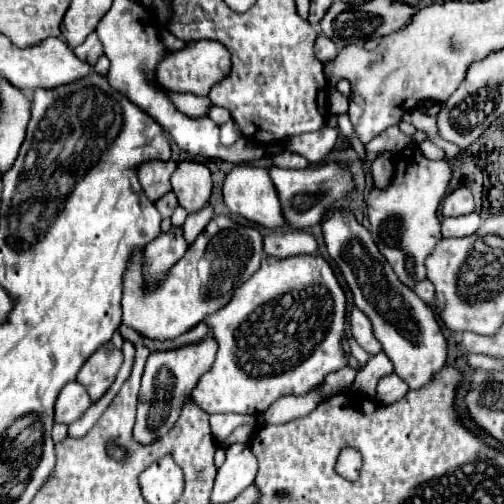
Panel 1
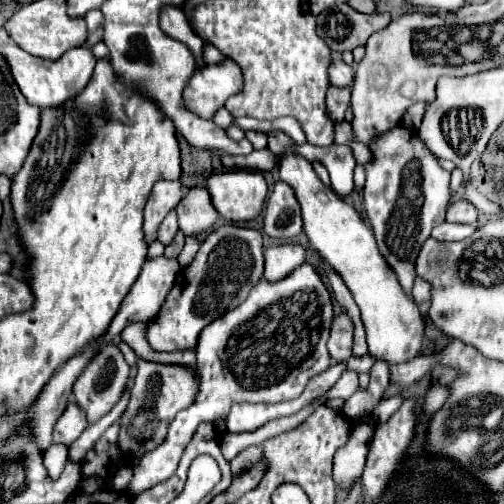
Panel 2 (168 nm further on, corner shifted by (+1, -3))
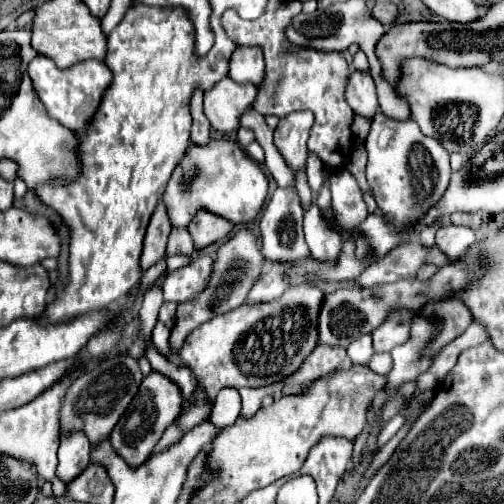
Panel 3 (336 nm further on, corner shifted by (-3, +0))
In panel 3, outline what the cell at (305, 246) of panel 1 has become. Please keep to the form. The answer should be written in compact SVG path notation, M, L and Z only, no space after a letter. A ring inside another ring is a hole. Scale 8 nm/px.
M273 265L271 271L263 273L259 281L251 287L251 293L247 295L247 301L273 301L283 295L283 291L289 287L285 281L285 265Z

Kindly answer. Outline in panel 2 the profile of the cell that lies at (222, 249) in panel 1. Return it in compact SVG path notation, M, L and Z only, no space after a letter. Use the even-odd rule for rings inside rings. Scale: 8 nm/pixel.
M223 224L199 246L195 260L181 270L159 314L147 322L147 342L157 352L195 348L201 330L215 318L239 306L263 276L263 238L253 228Z

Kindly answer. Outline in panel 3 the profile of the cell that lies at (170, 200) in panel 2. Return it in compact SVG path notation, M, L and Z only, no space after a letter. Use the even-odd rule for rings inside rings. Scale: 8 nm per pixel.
M159 203L155 213L151 215L151 221L149 221L149 227L145 233L143 253L139 259L141 271L147 271L149 267L153 267L157 261L161 261L165 257L169 233L171 233L171 223L167 219L167 209L163 207L163 203Z

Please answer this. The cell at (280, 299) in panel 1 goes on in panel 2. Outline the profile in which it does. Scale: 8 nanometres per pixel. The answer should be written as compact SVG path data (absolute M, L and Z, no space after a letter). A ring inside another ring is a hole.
M305 262L277 282L259 280L239 308L219 316L215 324L207 324L197 344L195 370L201 378L201 388L195 404L175 416L163 444L145 452L135 462L133 478L127 486L129 492L145 492L169 480L195 428L203 420L215 422L217 418L225 418L233 404L279 404L299 396L315 372L331 366L327 352L331 320L331 294L319 272Z

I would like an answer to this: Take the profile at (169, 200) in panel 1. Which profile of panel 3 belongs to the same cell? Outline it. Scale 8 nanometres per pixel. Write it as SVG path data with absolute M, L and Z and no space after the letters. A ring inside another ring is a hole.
M173 229L167 243L167 255L191 255L195 251L193 239L187 229Z

